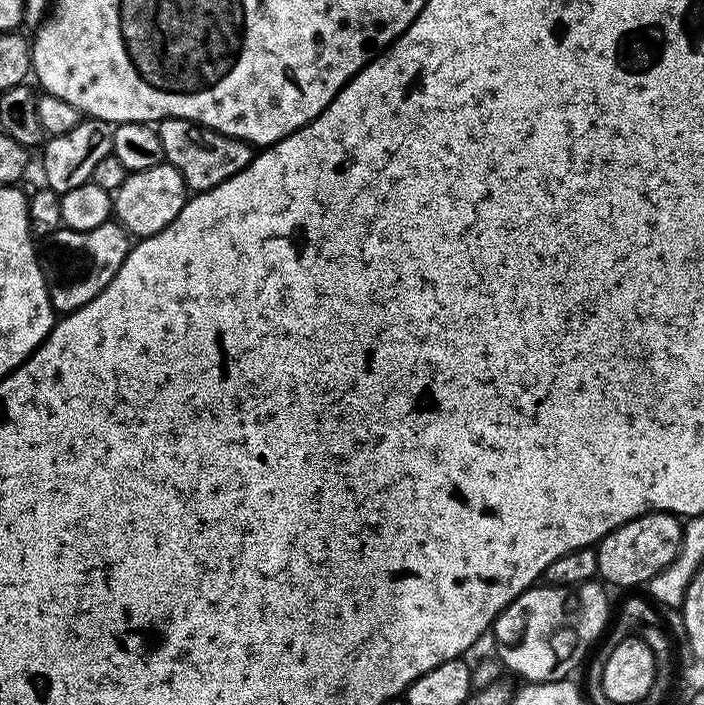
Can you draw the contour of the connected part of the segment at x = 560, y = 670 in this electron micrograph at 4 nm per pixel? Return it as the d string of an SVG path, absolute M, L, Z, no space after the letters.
M589 582L586 584L578 584L575 588L557 588L555 586L533 586L527 588L521 596L514 598L514 602L510 602L510 606L506 606L506 610L502 610L502 614L496 620L494 625L494 633L496 632L496 652L500 655L499 663L505 669L509 668L516 676L521 676L521 681L531 682L533 684L545 684L546 682L554 682L555 680L563 680L572 672L576 667L585 663L586 657L589 655L590 649L603 637L606 629L610 624L610 615L608 616L608 596L604 593L606 590L605 585L600 582Z

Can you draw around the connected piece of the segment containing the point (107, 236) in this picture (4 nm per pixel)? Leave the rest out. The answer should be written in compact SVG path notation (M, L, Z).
M119 222L94 226L89 232L75 232L60 226L42 244L42 267L48 297L57 313L67 314L86 306L111 282L130 251L130 233Z

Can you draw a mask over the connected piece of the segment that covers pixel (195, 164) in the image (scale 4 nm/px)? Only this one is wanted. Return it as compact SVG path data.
M169 118L159 121L158 131L162 138L162 150L167 163L182 174L185 185L193 193L205 192L238 174L251 161L254 155L253 145L245 140L239 140L233 136L227 136L216 132L212 128L203 128L201 124L195 124L193 120L182 118Z

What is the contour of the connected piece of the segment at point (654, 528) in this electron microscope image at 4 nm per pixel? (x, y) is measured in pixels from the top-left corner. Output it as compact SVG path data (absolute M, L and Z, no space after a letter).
M650 512L624 523L603 537L596 546L597 575L607 584L620 588L640 587L664 569L680 552L683 523L669 512Z

